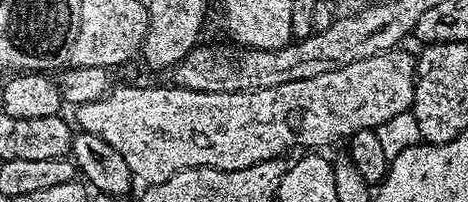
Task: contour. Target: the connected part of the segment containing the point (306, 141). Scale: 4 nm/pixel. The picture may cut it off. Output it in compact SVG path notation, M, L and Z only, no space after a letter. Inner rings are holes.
M403 49L387 50L384 54L369 56L365 60L357 60L353 64L345 64L345 68L337 68L333 72L321 72L321 76L309 76L309 80L293 80L293 84L277 84L277 88L234 90L231 94L229 92L201 92L200 90L190 90L184 86L176 86L174 84L166 84L167 86L116 85L108 90L105 96L93 100L89 104L81 104L74 107L73 114L75 114L75 118L73 117L73 122L82 133L101 136L101 140L105 140L105 144L113 144L113 148L117 148L117 152L121 152L121 156L125 156L125 164L129 164L132 175L138 181L140 178L143 184L164 182L169 180L169 176L173 176L177 172L195 170L199 166L212 166L214 170L240 170L241 168L249 168L253 164L261 164L270 158L286 155L286 150L291 150L294 146L323 148L319 146L327 146L330 142L337 141L338 138L343 138L342 140L350 139L351 135L357 132L373 130L387 120L392 119L393 116L410 111L413 104L413 96L415 95L415 63L417 58L414 53L410 54L409 51Z

